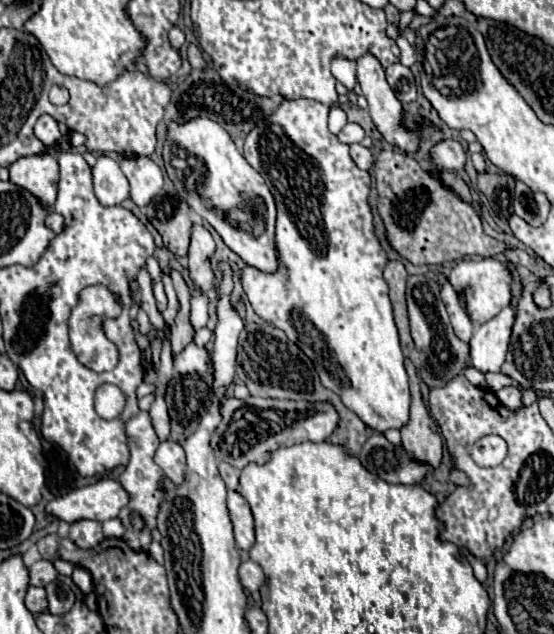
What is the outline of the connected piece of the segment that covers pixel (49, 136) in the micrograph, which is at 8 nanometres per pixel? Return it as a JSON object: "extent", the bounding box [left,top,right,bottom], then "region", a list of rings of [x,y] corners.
{"extent":[34,114,60,146],"region":[[[44,114],[44,116],[40,116],[40,118],[36,120],[36,124],[34,124],[34,134],[36,134],[36,138],[38,138],[42,144],[50,146],[50,144],[54,144],[56,140],[60,140],[58,122],[56,122],[52,116]]]}

